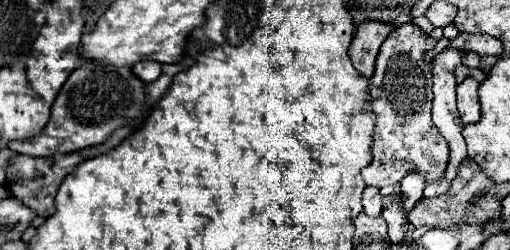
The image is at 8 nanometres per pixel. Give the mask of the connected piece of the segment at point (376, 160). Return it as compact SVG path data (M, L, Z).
M407 22L395 28L379 50L375 74L369 80L369 110L375 114L371 144L373 160L361 172L369 186L381 188L397 184L409 170L423 170L427 174L427 182L439 180L445 172L449 148L431 120L431 64L423 62L425 50L433 48L433 44L435 40L431 40L421 28Z

